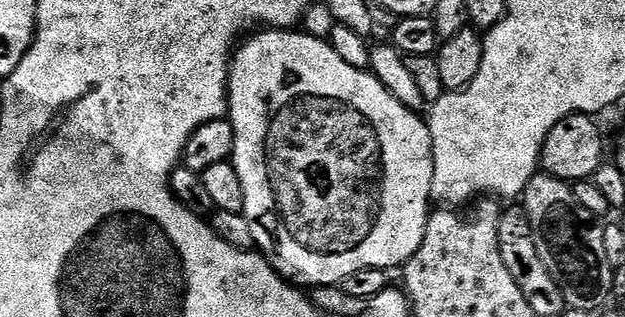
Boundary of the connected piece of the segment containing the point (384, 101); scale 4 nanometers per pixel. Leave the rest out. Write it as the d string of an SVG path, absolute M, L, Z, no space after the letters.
M272 28L262 29L261 34L254 33L254 38L246 37L244 41L236 47L235 53L229 63L229 123L235 128L235 148L233 149L233 157L231 159L235 172L239 172L239 181L243 183L243 200L245 201L245 219L247 224L251 224L251 236L253 237L253 245L271 263L273 269L281 275L287 282L292 282L298 288L316 288L318 286L336 286L343 280L347 280L347 276L359 272L359 268L379 268L380 270L392 271L393 266L397 268L404 267L406 262L411 260L411 256L415 256L415 252L419 252L419 244L423 244L423 236L427 228L427 220L431 213L431 199L433 196L433 145L431 144L431 132L429 131L428 121L418 111L409 110L402 102L395 97L389 89L378 80L369 70L360 70L353 68L351 64L339 57L339 52L335 52L335 48L329 45L324 37L316 38L313 34L300 34L300 29L290 28L287 30L275 30Z

